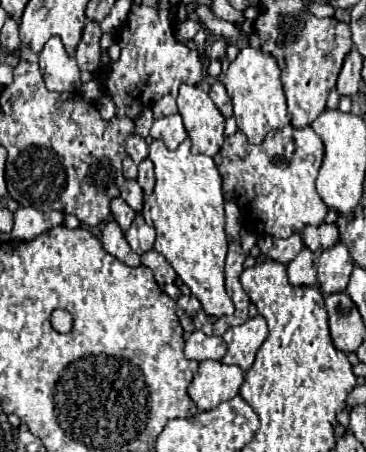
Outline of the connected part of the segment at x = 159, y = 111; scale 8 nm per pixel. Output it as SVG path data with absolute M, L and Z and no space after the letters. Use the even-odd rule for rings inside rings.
M166 95L166 97L162 97L158 103L154 103L154 105L152 105L152 111L154 111L154 119L174 115L174 113L178 113L176 99L174 99L172 95Z

